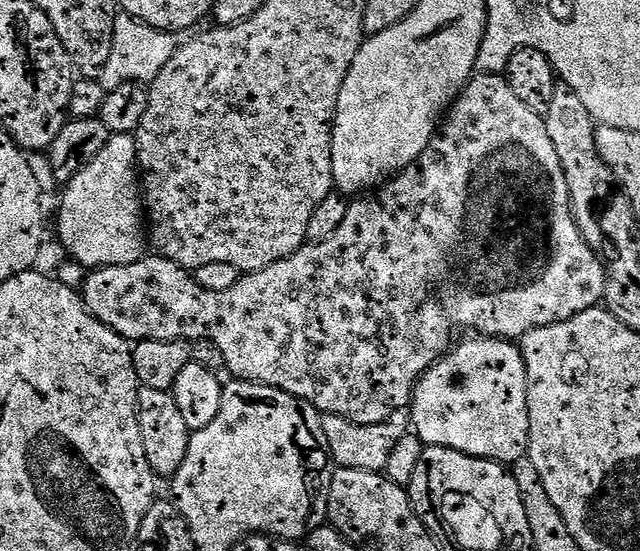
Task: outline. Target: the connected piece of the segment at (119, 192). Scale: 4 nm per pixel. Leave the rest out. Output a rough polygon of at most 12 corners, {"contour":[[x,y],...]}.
{"contour":[[112,134],[62,191],[88,271],[148,257],[139,154]]}

